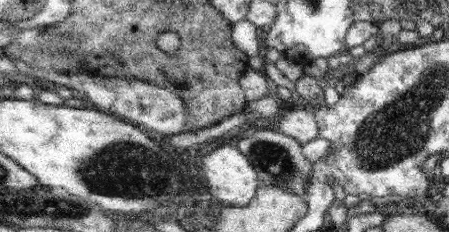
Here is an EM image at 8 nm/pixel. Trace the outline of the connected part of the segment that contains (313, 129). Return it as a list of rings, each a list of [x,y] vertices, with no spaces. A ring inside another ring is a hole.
[[[312,106],[304,110],[288,108],[279,118],[279,131],[296,138],[298,142],[306,144],[314,138],[320,137],[318,121],[316,121]]]

